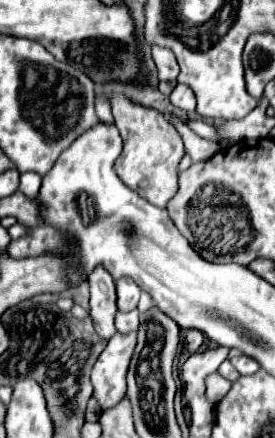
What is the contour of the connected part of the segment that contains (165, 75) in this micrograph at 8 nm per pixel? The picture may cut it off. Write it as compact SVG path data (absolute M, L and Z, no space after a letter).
M153 46L153 60L159 70L159 80L173 80L179 74L179 64L175 60L175 54L167 48Z

